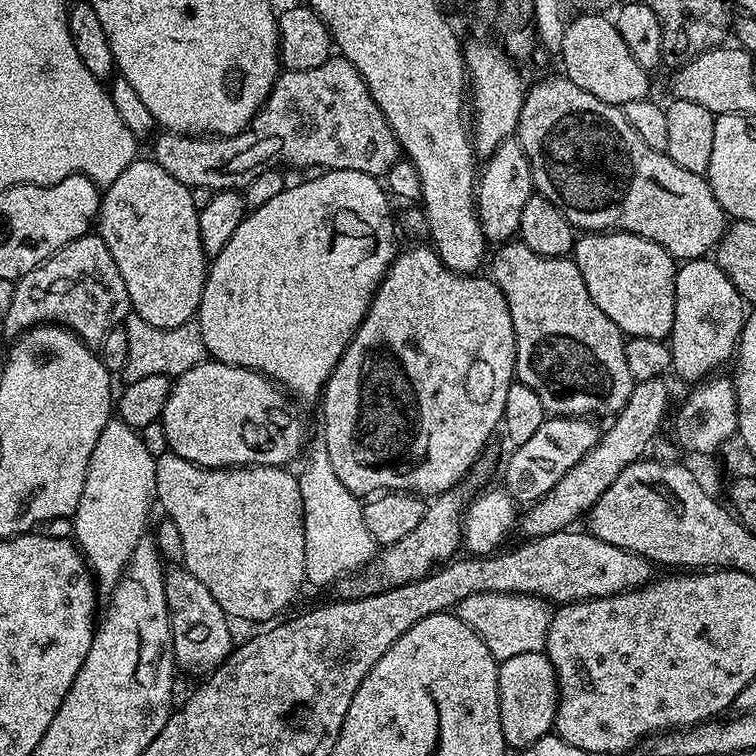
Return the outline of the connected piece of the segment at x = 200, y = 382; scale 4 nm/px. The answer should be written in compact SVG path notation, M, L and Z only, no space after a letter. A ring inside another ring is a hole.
M208 358L204 363L194 366L190 370L175 377L172 380L172 389L168 392L166 406L162 423L166 430L166 442L170 451L176 455L181 455L184 460L206 468L246 468L252 465L262 467L281 467L291 465L290 462L296 455L303 453L306 448L306 437L304 438L304 420L300 417L300 412L291 404L289 393L277 381L255 372L252 368L240 368L236 364L223 364L221 360Z

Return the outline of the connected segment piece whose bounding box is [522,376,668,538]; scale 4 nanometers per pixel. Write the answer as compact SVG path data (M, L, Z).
M655 376L649 380L641 380L633 383L632 393L628 399L628 404L611 421L612 424L607 429L603 429L600 441L589 450L581 460L547 492L539 502L533 503L523 513L522 528L524 524L524 536L535 538L562 532L573 527L576 519L585 517L589 510L610 490L610 482L626 470L635 460L641 459L644 452L652 444L652 439L656 436L656 431L660 428L660 423L664 420L664 415L668 412L668 384L664 376Z

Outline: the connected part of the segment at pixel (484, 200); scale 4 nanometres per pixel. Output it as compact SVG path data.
M519 139L502 142L502 146L487 159L478 176L476 186L476 217L484 231L485 241L499 246L515 237L520 230L522 210L526 202L534 195L530 162Z

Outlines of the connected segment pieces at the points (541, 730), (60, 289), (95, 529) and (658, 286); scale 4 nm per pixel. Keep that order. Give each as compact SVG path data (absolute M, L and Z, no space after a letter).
M544 652L534 654L518 654L509 660L499 661L498 667L498 698L500 699L500 717L502 718L502 734L504 743L509 749L528 748L538 738L549 735L556 723L556 701L558 689L556 686L556 671Z
M99 234L79 236L49 260L15 281L14 298L2 322L8 338L21 336L27 328L38 324L58 324L68 328L89 346L99 346L110 330L121 327L132 303L126 294L126 282L110 258L110 250Z
M119 418L109 420L98 442L94 442L82 498L74 513L74 540L101 589L113 588L124 573L134 543L132 523L136 520L136 492L153 491L155 464L156 457L142 446L139 431L126 426Z
M609 230L607 232L589 232L581 235L574 245L574 259L578 270L582 270L582 278L586 281L586 290L590 290L590 298L594 298L594 302L598 302L598 310L602 310L602 314L606 314L606 318L610 318L610 322L618 325L621 332L629 337L641 336L642 338L654 338L655 340L667 341L672 334L674 326L674 282L676 281L677 261L672 259L672 255L662 246L658 246L654 242L650 242L646 238L642 238L633 232L617 232Z

